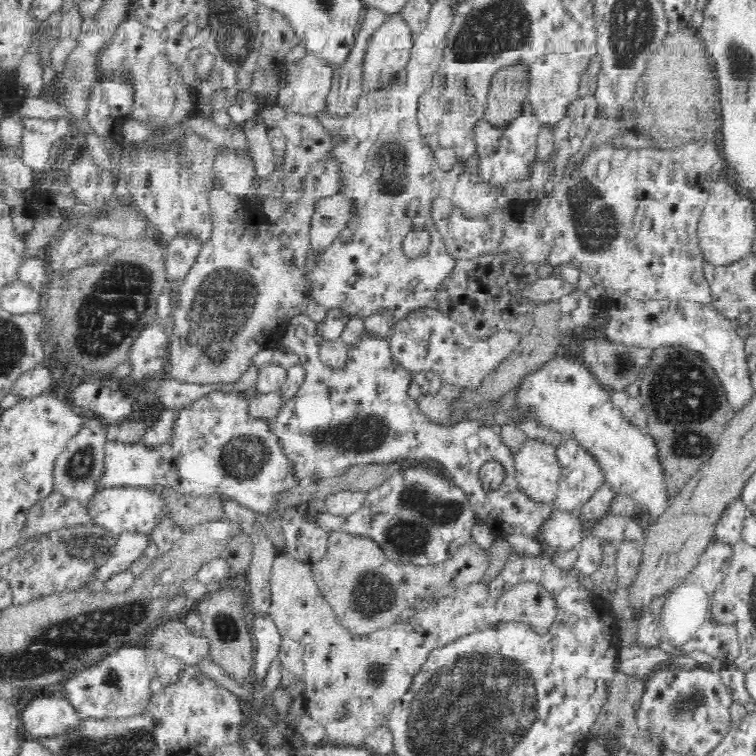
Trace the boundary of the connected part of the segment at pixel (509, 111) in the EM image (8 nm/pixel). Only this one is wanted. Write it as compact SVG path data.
M524 65L505 66L492 77L485 119L496 129L504 128L523 111L529 92L528 69Z

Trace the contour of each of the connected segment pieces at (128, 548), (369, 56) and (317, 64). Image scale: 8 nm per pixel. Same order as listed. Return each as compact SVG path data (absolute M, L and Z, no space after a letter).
M122 531L117 534L118 541L113 546L108 560L100 568L100 580L106 583L110 576L128 570L133 560L144 555L144 550L152 542L150 533Z
M398 11L389 15L384 24L372 35L363 62L363 93L370 93L380 86L389 84L392 76L410 60L413 47L412 29Z
M306 54L287 70L287 84L278 94L277 104L288 112L313 116L326 108L334 66L323 57Z

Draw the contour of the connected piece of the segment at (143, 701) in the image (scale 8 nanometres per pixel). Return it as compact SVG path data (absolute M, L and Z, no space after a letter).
M129 644L111 652L104 660L86 666L62 684L60 694L84 718L88 719L126 719L145 711L152 697L151 673L146 662L144 648Z

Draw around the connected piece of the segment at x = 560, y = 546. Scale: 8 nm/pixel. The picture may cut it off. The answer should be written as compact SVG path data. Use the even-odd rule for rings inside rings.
M556 511L541 525L537 537L541 542L556 548L558 552L564 552L579 545L584 532L576 513Z

